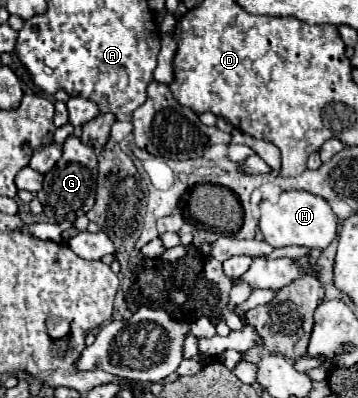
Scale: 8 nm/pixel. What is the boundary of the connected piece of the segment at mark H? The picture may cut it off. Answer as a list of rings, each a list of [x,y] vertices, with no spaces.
[[[283,191],[277,203],[263,199],[259,211],[259,229],[271,247],[305,245],[311,249],[325,249],[337,235],[337,217],[329,203],[307,191]]]

